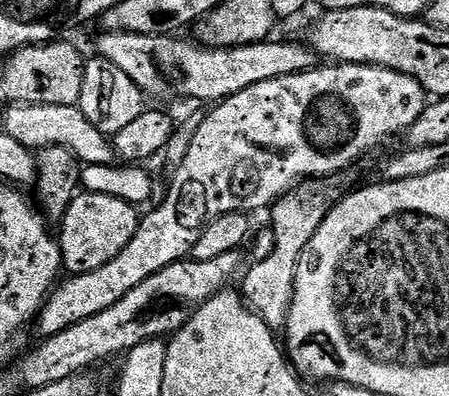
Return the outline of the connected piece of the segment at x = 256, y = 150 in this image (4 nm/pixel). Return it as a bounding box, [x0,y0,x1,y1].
[37,63,428,337]

